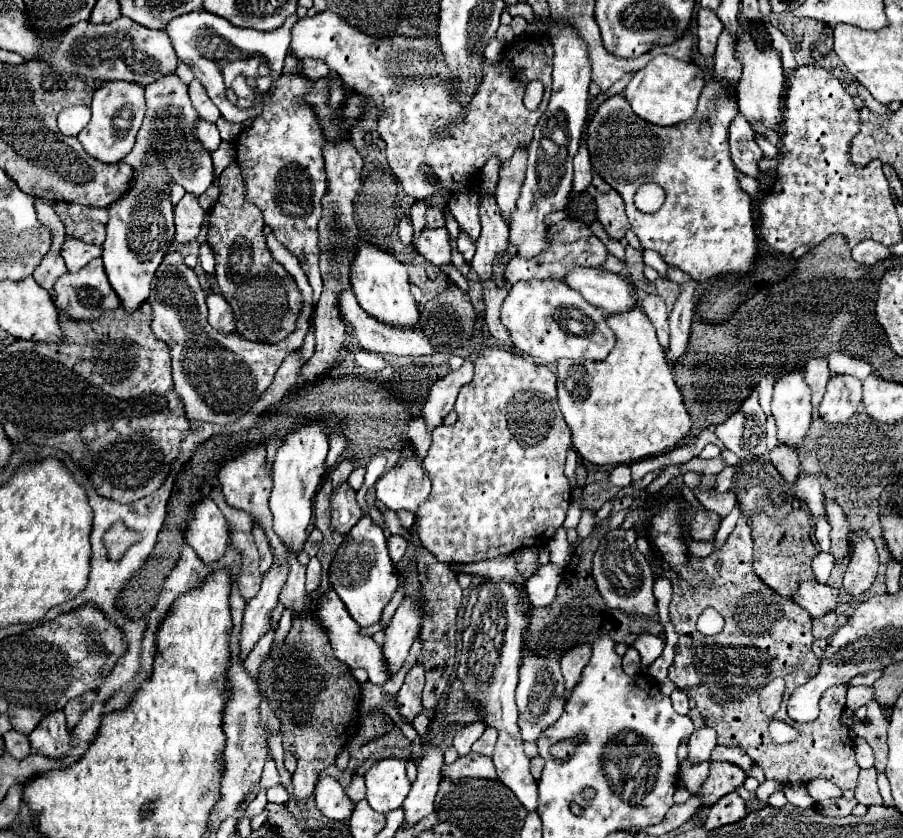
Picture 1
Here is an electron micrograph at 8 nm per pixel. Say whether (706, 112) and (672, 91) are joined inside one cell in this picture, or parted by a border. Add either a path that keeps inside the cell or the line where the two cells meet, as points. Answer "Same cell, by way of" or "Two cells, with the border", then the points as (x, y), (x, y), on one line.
Two cells, with the border (647, 122), (666, 127), (675, 126), (680, 122), (690, 120), (696, 113), (700, 94), (704, 89), (706, 78), (709, 76)

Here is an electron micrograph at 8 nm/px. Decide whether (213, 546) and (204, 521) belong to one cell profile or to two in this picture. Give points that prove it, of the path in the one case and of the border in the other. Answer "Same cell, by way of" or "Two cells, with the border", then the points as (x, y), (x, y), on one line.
Same cell, by way of (213, 545)

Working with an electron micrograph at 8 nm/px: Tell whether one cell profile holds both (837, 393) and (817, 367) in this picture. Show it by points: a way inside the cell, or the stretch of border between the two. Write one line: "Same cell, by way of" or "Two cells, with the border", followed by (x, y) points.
Two cells, with the border (817, 410), (819, 408), (820, 402), (822, 401), (822, 398), (824, 397), (824, 394), (826, 393), (827, 383), (831, 377)

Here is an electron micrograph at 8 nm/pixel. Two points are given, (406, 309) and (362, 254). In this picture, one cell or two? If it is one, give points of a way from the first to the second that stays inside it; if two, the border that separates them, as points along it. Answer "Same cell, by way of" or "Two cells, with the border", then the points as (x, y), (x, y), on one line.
Same cell, by way of (397, 295), (371, 269)

